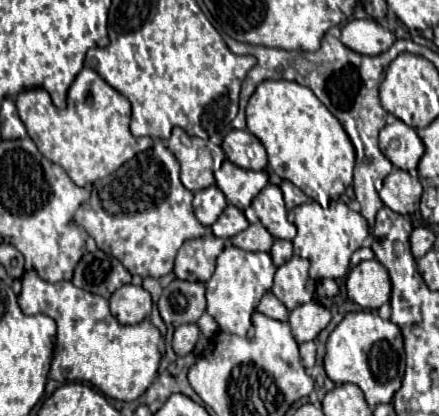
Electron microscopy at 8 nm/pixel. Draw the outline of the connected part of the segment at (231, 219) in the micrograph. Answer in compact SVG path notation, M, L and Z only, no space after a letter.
M228 205L222 215L218 217L218 221L214 223L214 235L222 237L222 239L230 239L236 233L244 231L248 227L248 219L244 217L244 213L240 209L236 209L234 205Z

